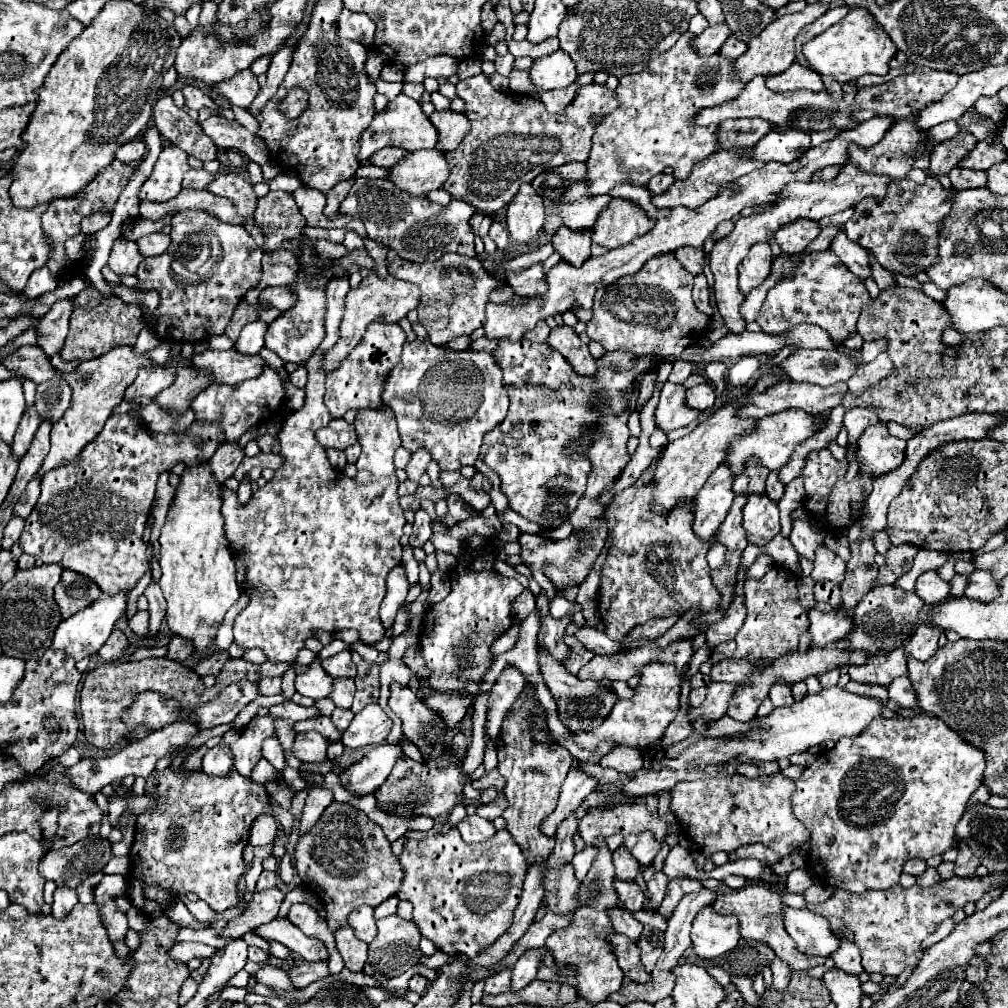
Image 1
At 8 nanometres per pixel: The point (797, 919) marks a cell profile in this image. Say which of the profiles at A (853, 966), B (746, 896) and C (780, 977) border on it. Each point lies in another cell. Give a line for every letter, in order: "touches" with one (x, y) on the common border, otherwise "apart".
A: touches (835, 949)
B: touches (793, 939)
C: apart

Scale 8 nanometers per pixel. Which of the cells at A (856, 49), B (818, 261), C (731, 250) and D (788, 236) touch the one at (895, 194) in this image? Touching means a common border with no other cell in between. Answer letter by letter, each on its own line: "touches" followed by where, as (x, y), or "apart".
A: apart
B: apart
C: touches (875, 199)
D: apart

